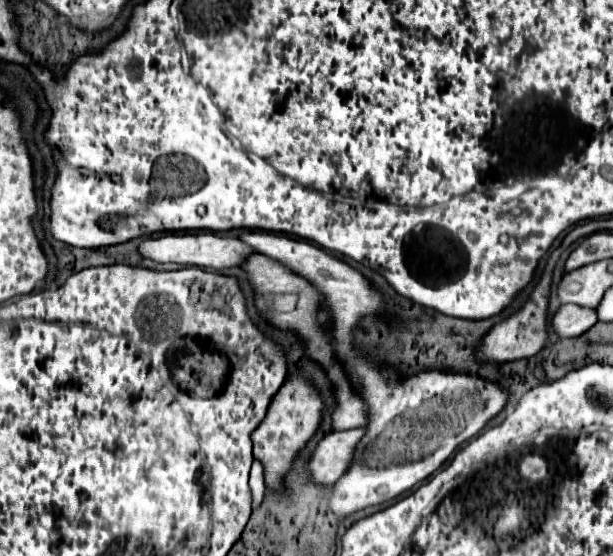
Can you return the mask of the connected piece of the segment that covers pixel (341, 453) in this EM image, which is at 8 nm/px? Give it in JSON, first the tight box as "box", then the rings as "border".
{"box":[307,430,367,484],"border":[[[343,430],[327,434],[319,444],[317,450],[307,466],[307,472],[315,484],[335,484],[351,466],[355,456],[355,448],[365,436],[367,430]]]}

